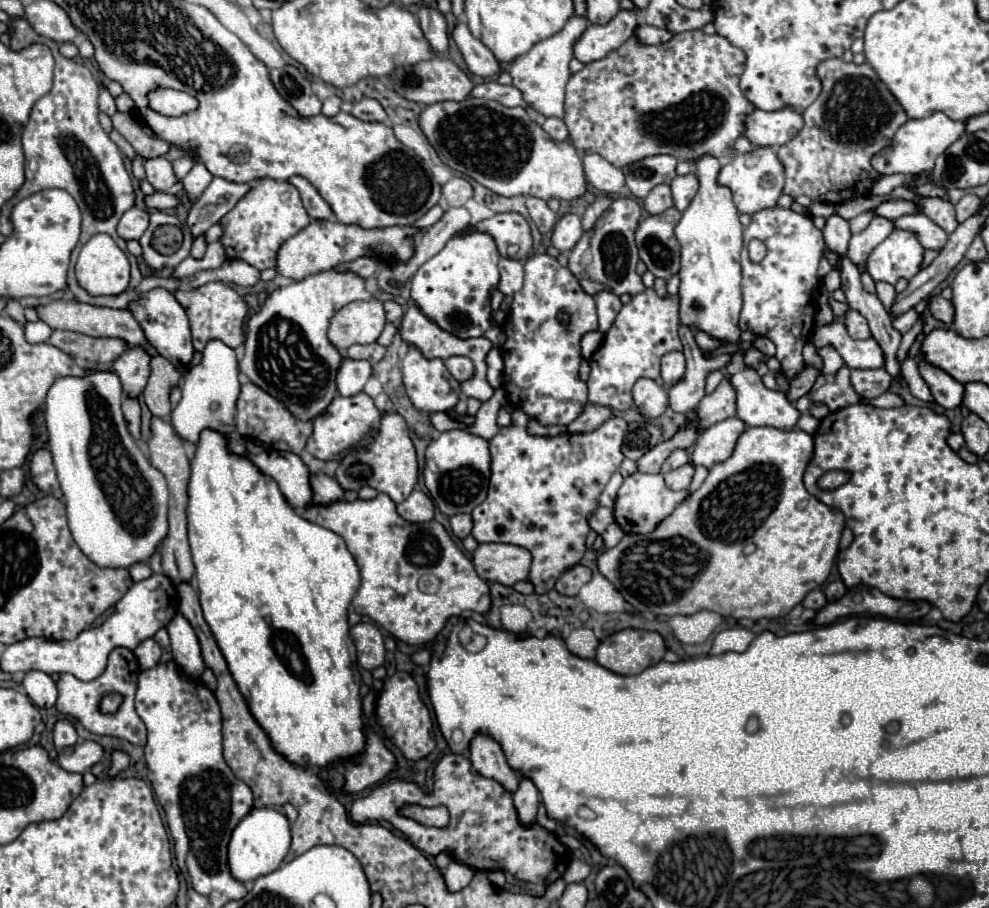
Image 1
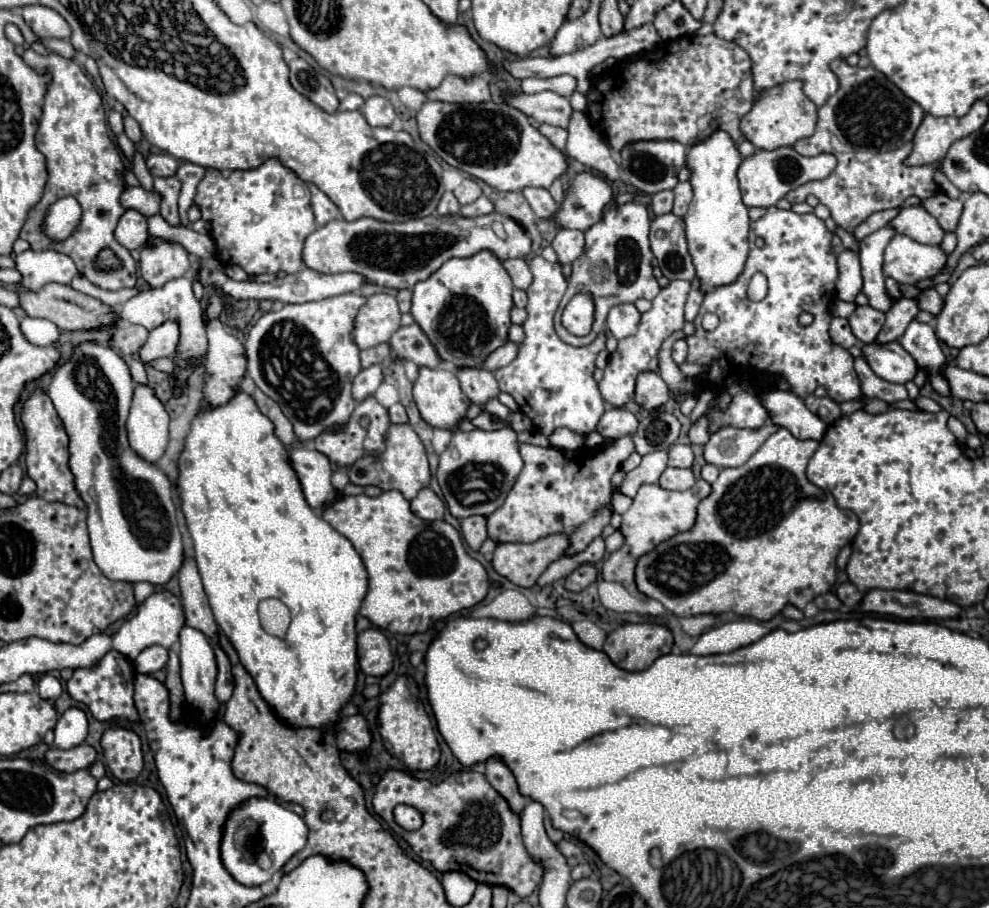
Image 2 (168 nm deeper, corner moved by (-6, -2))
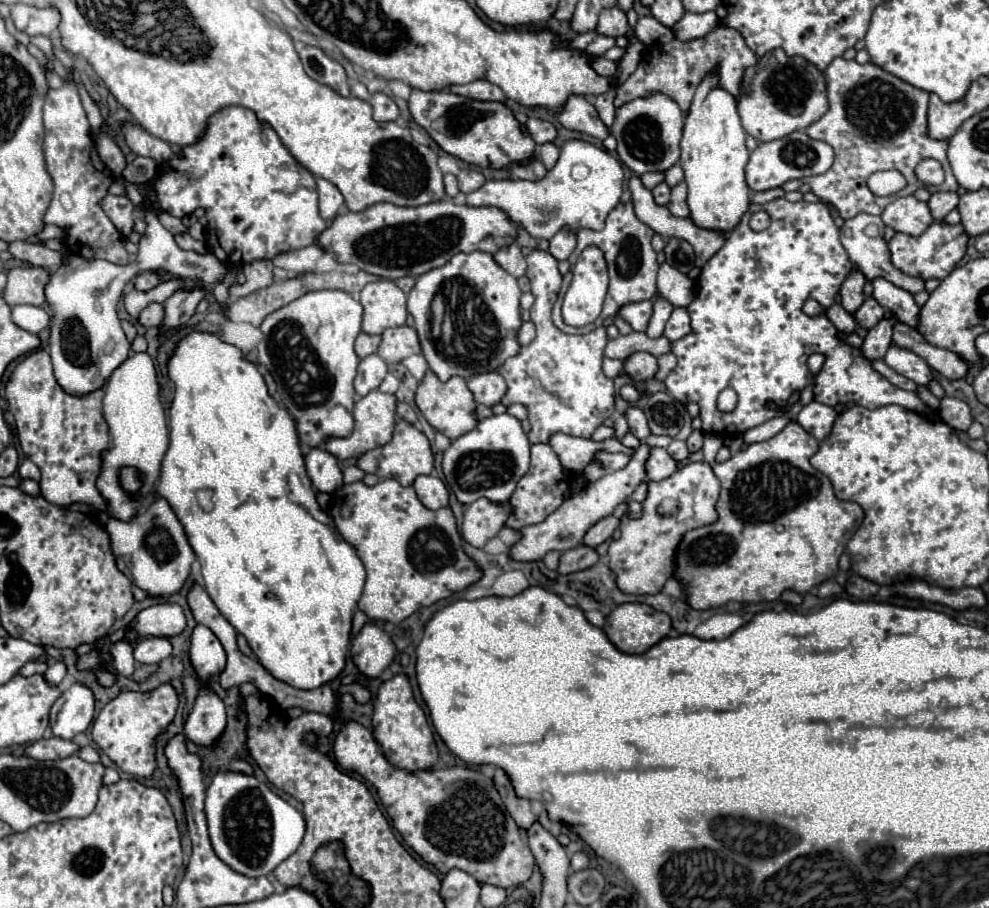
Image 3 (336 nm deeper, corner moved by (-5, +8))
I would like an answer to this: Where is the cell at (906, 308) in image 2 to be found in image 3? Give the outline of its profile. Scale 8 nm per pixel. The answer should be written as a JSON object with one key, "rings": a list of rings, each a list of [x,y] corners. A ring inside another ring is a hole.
{"rings":[[[892,318],[890,320],[880,320],[874,328],[868,330],[868,336],[864,338],[862,344],[862,356],[868,360],[880,360],[884,358],[886,350],[892,346]]]}

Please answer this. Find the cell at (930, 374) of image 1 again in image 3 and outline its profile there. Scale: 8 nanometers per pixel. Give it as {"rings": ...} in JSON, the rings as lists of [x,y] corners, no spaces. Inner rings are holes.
{"rings":[[[884,278],[872,280],[872,286],[874,286],[872,296],[882,308],[892,310],[900,322],[904,322],[908,326],[916,326],[920,308],[916,306],[914,296],[910,292],[894,286],[892,282],[888,282]]]}

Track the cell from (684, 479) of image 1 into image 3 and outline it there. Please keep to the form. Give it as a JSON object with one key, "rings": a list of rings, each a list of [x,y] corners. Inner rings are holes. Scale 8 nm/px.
{"rings":[[[650,448],[650,456],[646,460],[646,478],[650,482],[660,482],[674,472],[676,472],[676,460],[664,448]]]}

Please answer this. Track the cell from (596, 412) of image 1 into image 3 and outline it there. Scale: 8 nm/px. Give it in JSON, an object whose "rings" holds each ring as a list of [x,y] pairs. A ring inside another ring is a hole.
{"rings":[[[630,406],[626,410],[626,420],[628,420],[628,426],[630,426],[630,432],[638,438],[638,440],[644,440],[650,436],[650,426],[648,426],[648,420],[644,416],[644,412],[636,406]]]}

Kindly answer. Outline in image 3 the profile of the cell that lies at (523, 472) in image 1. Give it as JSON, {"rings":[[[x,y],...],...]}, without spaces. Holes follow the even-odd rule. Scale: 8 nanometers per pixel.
{"rings":[[[532,444],[530,470],[518,482],[518,486],[516,486],[516,490],[514,490],[512,498],[510,498],[510,502],[514,506],[514,512],[510,514],[506,526],[510,526],[510,528],[524,528],[524,526],[538,524],[544,518],[548,518],[548,514],[552,514],[564,502],[564,492],[570,488],[572,478],[574,476],[562,468],[556,452],[548,444]]]}

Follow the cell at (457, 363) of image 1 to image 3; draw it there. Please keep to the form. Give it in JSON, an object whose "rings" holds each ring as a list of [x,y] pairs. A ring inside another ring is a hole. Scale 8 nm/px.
{"rings":[[[498,372],[476,374],[476,378],[468,380],[468,388],[474,394],[474,400],[484,406],[494,406],[506,394],[506,382]]]}

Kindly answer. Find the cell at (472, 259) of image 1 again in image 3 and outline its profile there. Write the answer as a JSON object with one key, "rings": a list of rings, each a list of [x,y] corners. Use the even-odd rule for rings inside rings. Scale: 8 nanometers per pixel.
{"rings":[[[470,252],[452,256],[442,268],[434,268],[416,278],[416,286],[408,294],[408,312],[416,322],[416,332],[420,338],[422,354],[430,370],[440,378],[448,380],[452,376],[472,378],[482,372],[496,372],[508,358],[520,352],[518,330],[522,324],[520,318],[520,288],[516,278],[506,270],[496,266],[492,254],[488,252]]]}

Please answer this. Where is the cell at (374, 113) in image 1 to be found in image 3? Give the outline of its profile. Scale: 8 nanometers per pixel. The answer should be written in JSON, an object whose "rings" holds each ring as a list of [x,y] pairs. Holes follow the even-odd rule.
{"rings":[[[382,92],[372,94],[370,104],[372,104],[372,108],[374,108],[374,118],[376,118],[376,122],[390,122],[390,120],[396,120],[396,118],[400,116],[398,106],[396,106],[386,94],[382,94]]]}

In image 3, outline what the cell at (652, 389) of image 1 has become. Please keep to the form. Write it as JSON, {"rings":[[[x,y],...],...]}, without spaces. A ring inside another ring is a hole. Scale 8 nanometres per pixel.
{"rings":[[[634,352],[624,360],[624,372],[634,380],[652,380],[654,374],[658,372],[658,362],[652,354],[648,352]]]}

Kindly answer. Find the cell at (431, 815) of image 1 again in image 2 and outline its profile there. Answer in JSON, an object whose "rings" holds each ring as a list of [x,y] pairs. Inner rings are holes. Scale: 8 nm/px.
{"rings":[[[399,804],[395,808],[395,822],[405,830],[417,830],[423,826],[423,814],[413,806]]]}

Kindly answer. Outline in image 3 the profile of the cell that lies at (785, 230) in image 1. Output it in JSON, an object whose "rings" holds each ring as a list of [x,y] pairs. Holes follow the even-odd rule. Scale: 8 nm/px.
{"rings":[[[778,198],[766,204],[750,204],[748,212],[742,216],[738,226],[728,232],[726,244],[702,268],[702,274],[698,278],[698,294],[688,304],[692,332],[676,342],[670,342],[670,352],[678,358],[678,364],[664,380],[668,392],[682,404],[696,402],[698,406],[702,406],[702,430],[706,434],[722,438],[744,434],[754,426],[760,426],[776,416],[782,416],[790,396],[794,392],[804,390],[810,384],[814,386],[814,400],[828,406],[846,402],[854,402],[864,408],[898,404],[930,420],[940,420],[940,416],[932,412],[918,398],[918,394],[896,388],[882,374],[878,374],[872,368],[872,362],[866,360],[858,348],[852,348],[842,340],[838,342],[838,330],[832,326],[826,314],[820,314],[820,318],[810,318],[802,312],[802,306],[808,298],[814,298],[816,302],[820,302],[822,308],[828,308],[834,302],[842,282],[848,278],[852,268],[854,266],[838,240],[838,226],[834,224],[834,218],[824,202],[810,204],[804,200],[788,202],[786,198]],[[758,210],[768,212],[772,218],[770,228],[766,228],[764,232],[754,232],[748,226],[750,216]],[[814,352],[826,354],[826,362],[822,370],[816,374],[816,378],[806,364],[808,356]],[[724,388],[734,388],[738,394],[738,406],[734,412],[728,414],[716,408],[716,398]],[[768,400],[774,400],[778,408],[766,408]]]}

